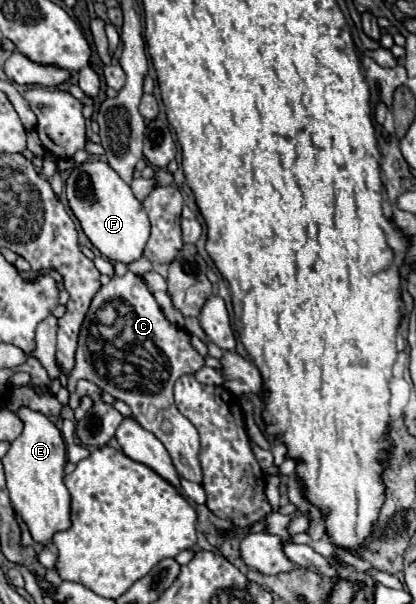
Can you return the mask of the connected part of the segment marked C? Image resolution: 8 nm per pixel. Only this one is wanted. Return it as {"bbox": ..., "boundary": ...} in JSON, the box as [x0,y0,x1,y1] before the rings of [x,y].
{"bbox":[69,272,205,482],"boundary":[[[127,272],[125,276],[113,276],[109,284],[101,286],[93,296],[85,322],[81,326],[75,368],[69,376],[69,392],[73,392],[77,380],[89,380],[117,400],[123,400],[139,426],[149,430],[167,448],[181,478],[201,482],[199,468],[199,432],[187,420],[171,400],[173,384],[183,374],[195,374],[205,366],[205,360],[191,346],[189,332],[173,326],[147,284]]]}

